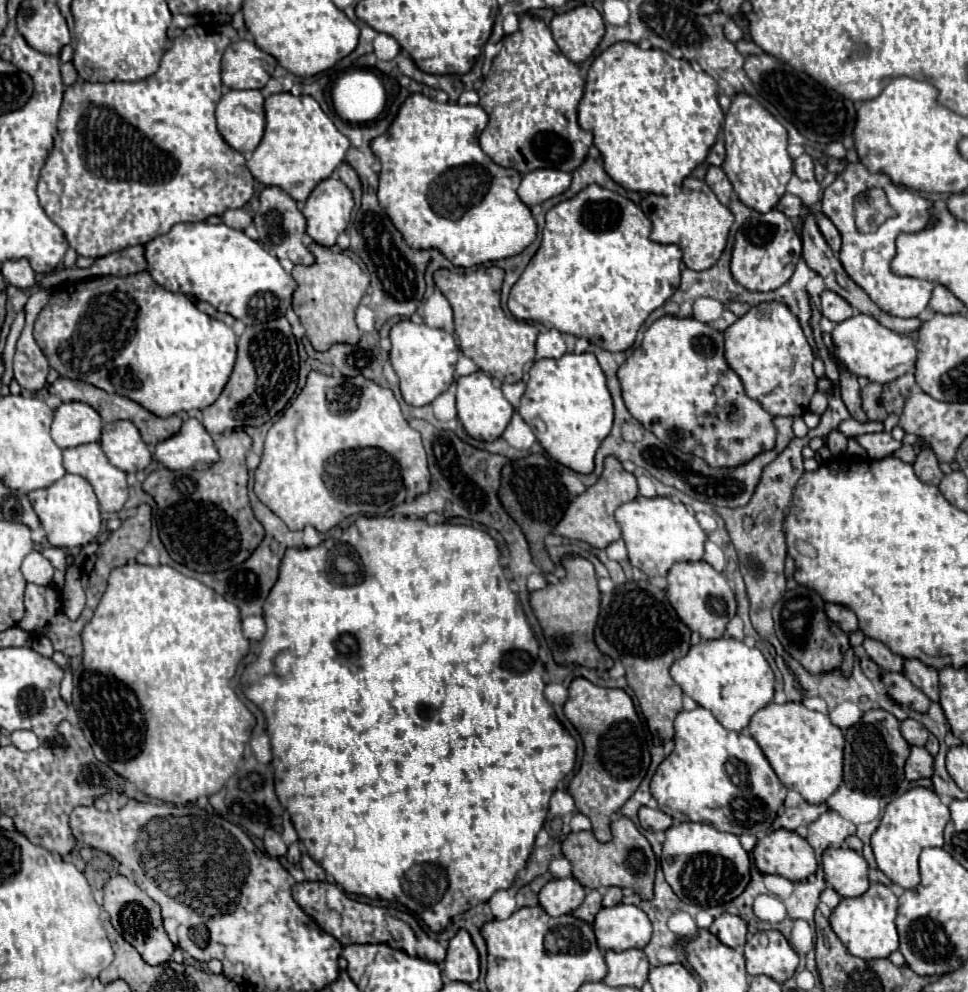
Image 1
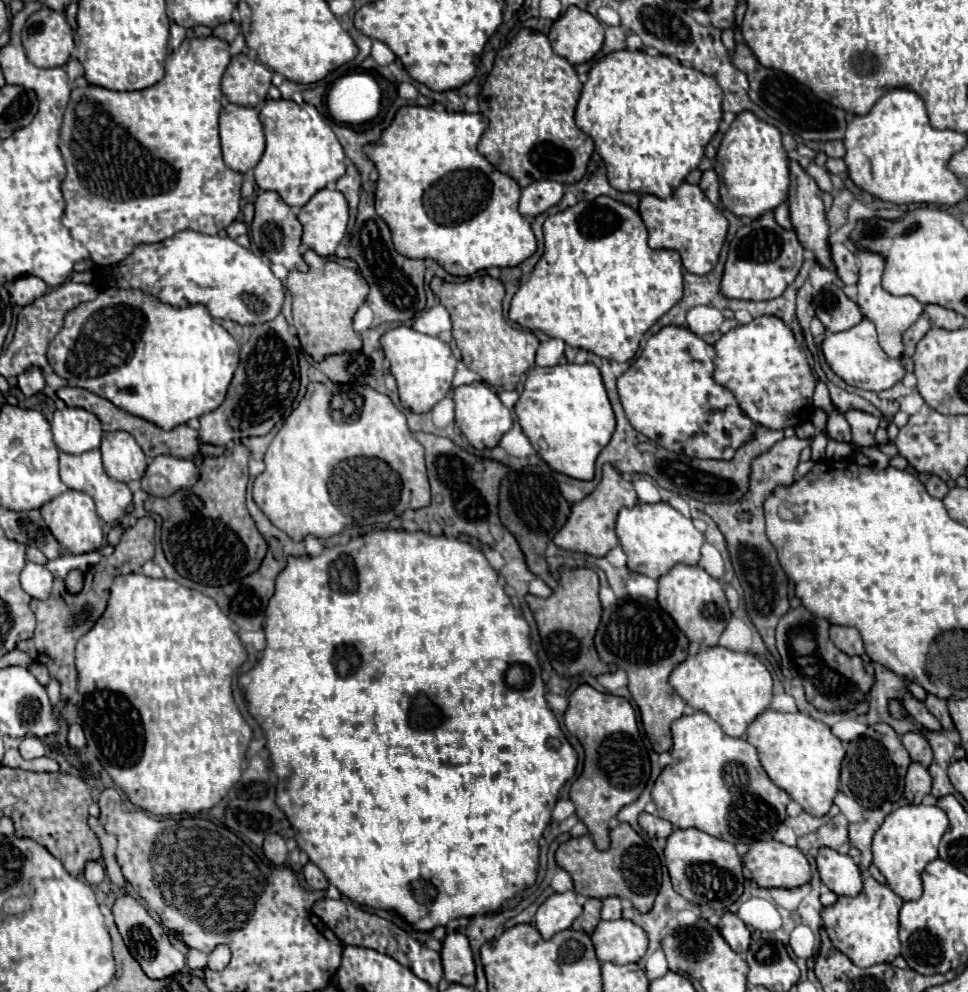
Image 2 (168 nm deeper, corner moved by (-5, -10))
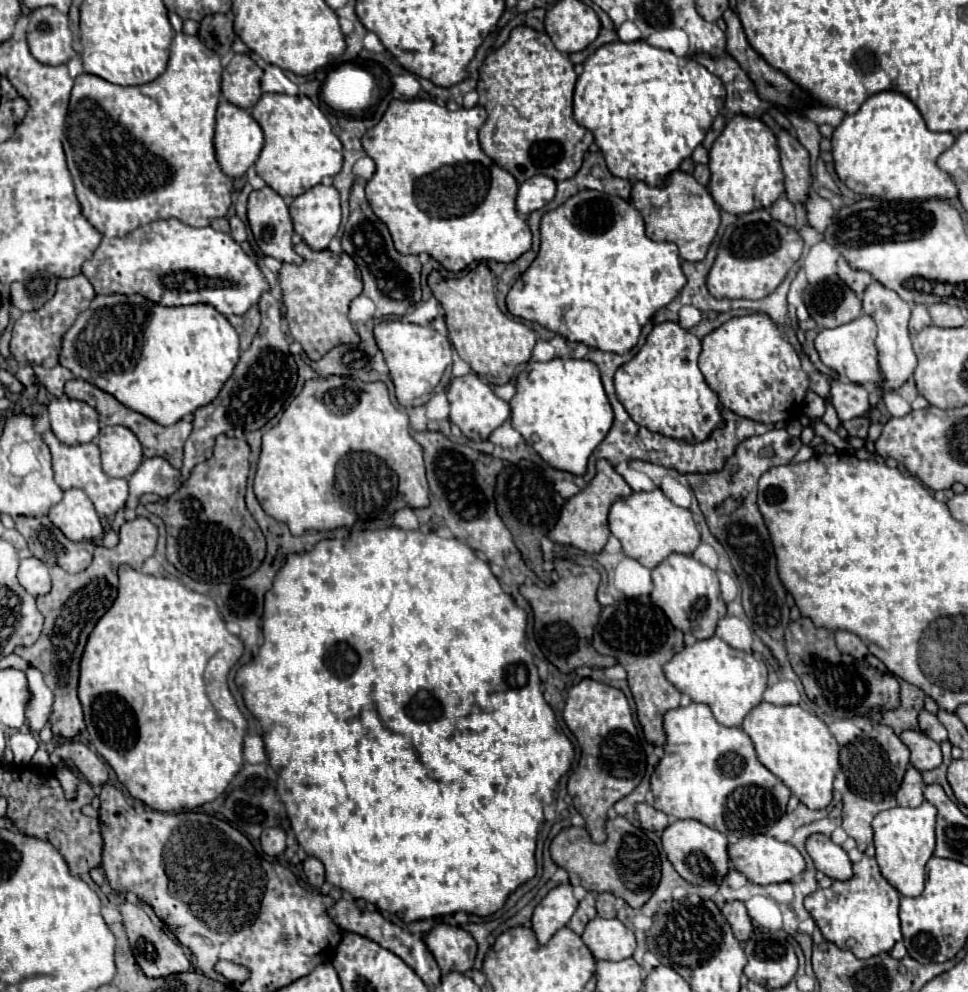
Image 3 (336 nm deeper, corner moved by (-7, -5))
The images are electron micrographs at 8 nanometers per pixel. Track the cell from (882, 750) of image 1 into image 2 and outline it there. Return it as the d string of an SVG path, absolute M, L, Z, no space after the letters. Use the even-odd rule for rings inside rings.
M888 724L868 726L866 734L850 742L846 748L846 764L850 768L848 782L842 788L864 808L900 808L906 806L904 776L910 766L910 756L900 742L900 736Z

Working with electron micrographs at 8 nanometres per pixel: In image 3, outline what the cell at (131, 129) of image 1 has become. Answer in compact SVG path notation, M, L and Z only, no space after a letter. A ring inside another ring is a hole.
M178 33L170 45L168 69L152 83L136 85L136 87L122 87L122 85L108 83L102 77L88 75L88 73L82 73L76 77L74 89L70 95L68 117L66 117L64 153L66 153L70 175L74 179L74 189L76 189L80 207L82 207L82 215L92 223L92 227L96 231L100 231L104 237L124 237L124 235L132 233L136 227L148 225L158 219L176 217L182 223L192 225L192 227L208 227L212 223L212 219L226 217L226 213L232 205L232 179L222 171L222 167L216 159L216 149L214 149L214 125L216 125L216 107L218 107L218 99L220 99L220 75L222 75L220 55L216 55L216 51L208 51L208 47L204 47L204 43L200 43L200 39Z

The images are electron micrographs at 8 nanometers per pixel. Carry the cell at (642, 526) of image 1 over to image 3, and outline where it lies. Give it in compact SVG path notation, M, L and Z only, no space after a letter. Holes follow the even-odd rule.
M660 489L650 493L632 493L630 497L618 499L610 509L608 523L612 535L622 543L624 553L648 569L654 569L672 553L692 555L692 551L700 545L700 531L690 509L674 505Z

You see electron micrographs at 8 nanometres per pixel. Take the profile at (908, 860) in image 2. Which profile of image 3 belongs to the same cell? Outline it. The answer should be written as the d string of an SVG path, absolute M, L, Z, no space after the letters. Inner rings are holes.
M924 801L920 807L894 807L882 811L872 821L874 829L874 847L876 847L876 861L884 879L906 897L916 897L924 889L926 879L926 861L934 855L936 847L936 807Z

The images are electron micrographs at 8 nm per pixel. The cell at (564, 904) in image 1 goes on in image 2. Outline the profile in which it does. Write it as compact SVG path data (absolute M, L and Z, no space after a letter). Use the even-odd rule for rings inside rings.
M574 890L552 894L536 912L536 928L544 940L550 940L554 934L572 926L572 922L580 916L582 906L578 902L578 894Z

